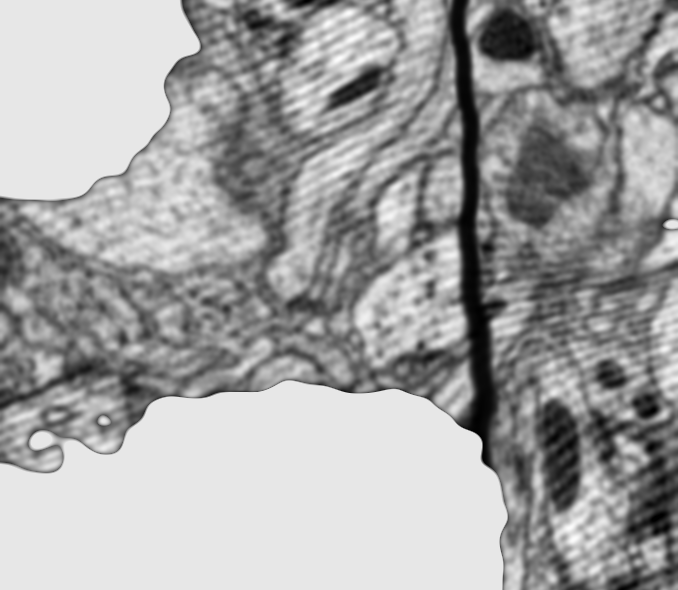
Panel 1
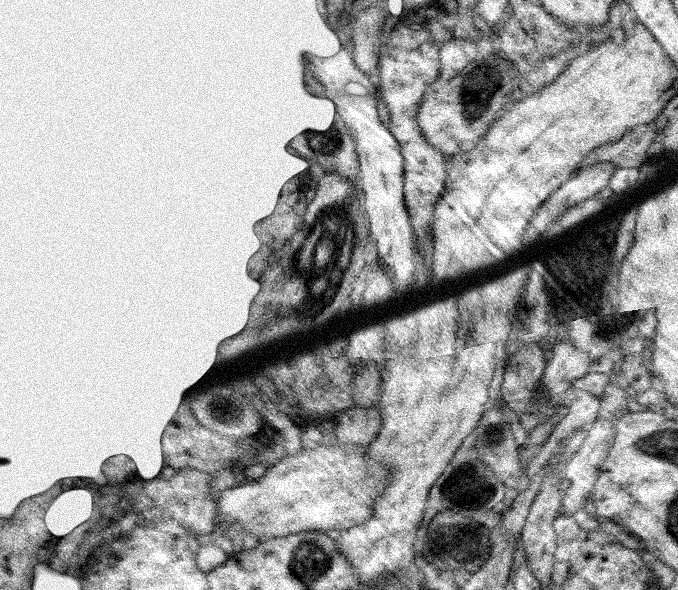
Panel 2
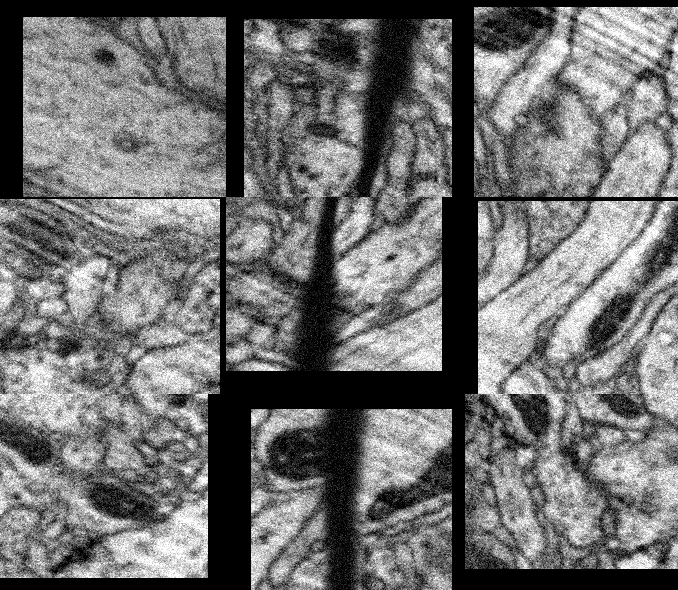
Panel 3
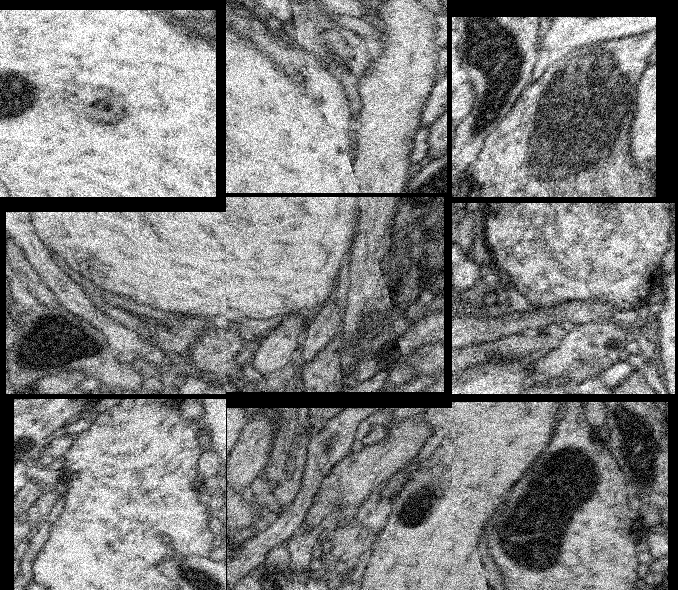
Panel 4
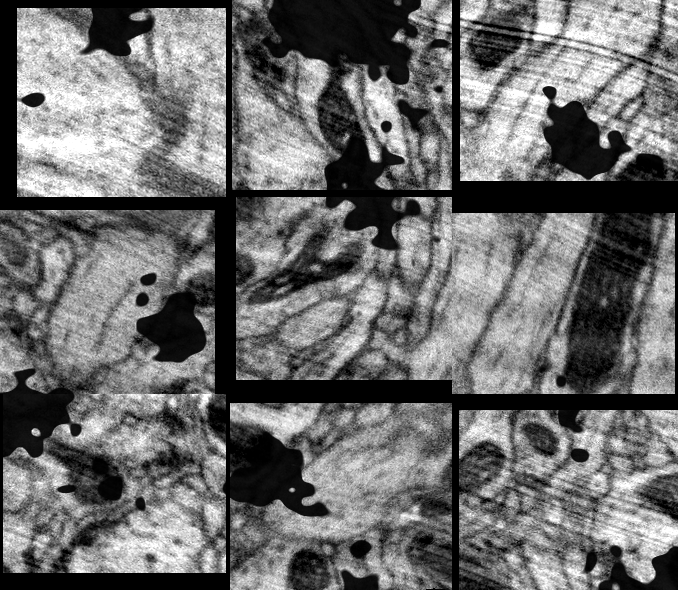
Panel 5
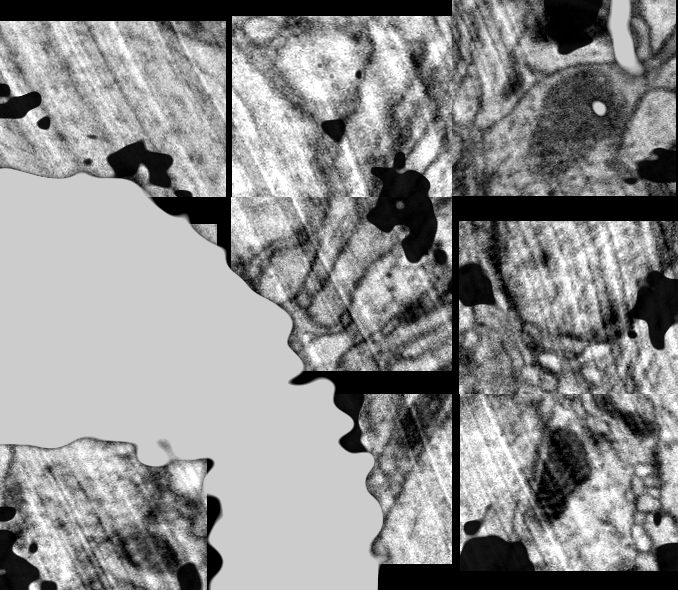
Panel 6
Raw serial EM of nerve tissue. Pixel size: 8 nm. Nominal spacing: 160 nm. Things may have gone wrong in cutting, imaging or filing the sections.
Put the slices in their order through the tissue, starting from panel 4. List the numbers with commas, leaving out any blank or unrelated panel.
4, 6, 1, 3, 5, 2

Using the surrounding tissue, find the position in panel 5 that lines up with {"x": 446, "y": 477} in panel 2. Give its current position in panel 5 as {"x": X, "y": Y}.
{"x": 430, "y": 486}

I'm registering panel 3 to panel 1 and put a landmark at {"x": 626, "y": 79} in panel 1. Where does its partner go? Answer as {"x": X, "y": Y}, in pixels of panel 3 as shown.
{"x": 675, "y": 41}

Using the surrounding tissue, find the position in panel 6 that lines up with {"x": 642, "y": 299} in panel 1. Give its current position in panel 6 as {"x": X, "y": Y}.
{"x": 615, "y": 342}

